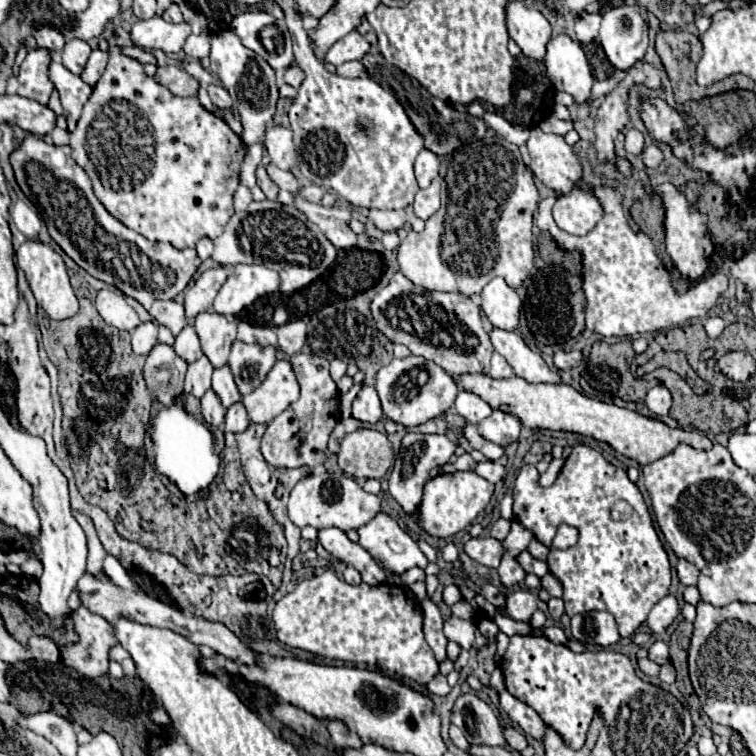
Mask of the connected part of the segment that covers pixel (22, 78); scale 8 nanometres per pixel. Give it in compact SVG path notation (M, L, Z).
M31 49L25 57L25 61L19 67L19 89L17 95L27 97L27 99L35 99L43 105L47 105L49 95L54 89L51 79L49 79L49 65L51 65L53 53L47 49Z

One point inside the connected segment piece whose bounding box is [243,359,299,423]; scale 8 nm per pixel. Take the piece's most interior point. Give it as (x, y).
(280, 389)

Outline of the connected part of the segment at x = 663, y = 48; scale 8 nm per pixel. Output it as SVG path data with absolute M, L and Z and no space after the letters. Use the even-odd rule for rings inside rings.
M659 31L657 33L657 55L663 61L663 67L669 75L669 81L671 81L671 87L673 87L673 93L675 93L675 101L679 105L685 103L685 101L691 101L691 99L703 99L703 97L719 95L719 93L733 91L733 89L753 89L751 79L745 77L745 75L731 75L729 79L719 81L715 85L709 85L709 87L697 85L697 81L695 81L695 65L699 61L699 39L697 39L697 35L691 35L691 33L685 33L685 31L679 31L679 33Z

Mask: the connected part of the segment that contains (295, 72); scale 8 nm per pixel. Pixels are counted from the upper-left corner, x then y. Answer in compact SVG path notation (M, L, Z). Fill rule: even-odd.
M291 65L287 71L285 71L285 83L289 83L289 85L293 85L293 87L299 87L301 83L303 83L303 71L297 67L297 65Z

